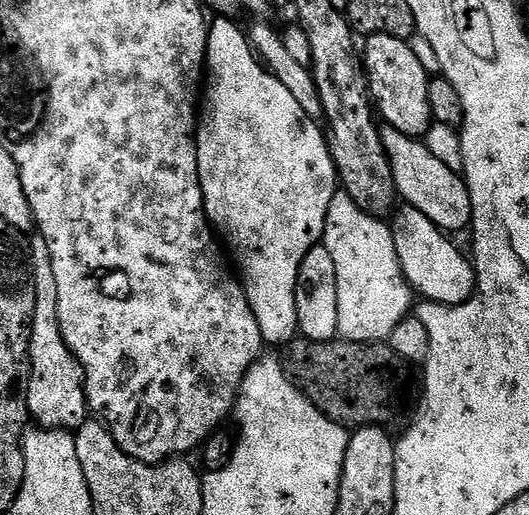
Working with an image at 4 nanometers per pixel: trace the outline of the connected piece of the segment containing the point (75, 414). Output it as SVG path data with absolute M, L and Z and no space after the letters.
M40 234L35 235L33 239L34 241L29 241L28 244L36 286L36 310L30 331L30 381L28 382L30 420L39 428L77 430L88 419L86 377L82 374L82 363L72 354L60 330L56 274L52 274L52 254Z

